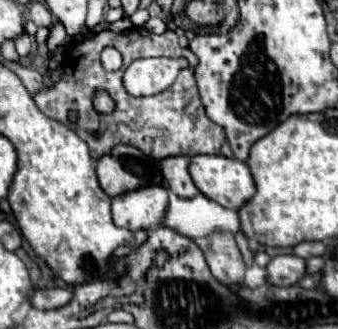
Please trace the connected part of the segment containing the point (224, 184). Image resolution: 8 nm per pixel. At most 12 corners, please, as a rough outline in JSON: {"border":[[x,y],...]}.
{"border":[[192,156],[190,176],[206,198],[238,210],[256,192],[246,162]]}

